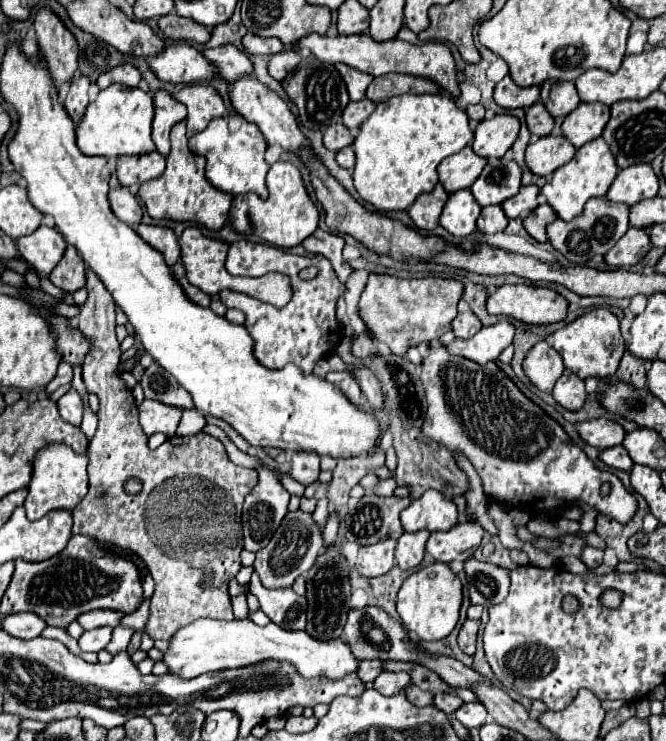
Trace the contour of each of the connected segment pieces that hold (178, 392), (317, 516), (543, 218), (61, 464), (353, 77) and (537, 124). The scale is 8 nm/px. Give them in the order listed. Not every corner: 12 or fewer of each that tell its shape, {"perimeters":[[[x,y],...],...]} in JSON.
{"perimeters":[[[159,363],[145,369],[145,397],[193,409],[191,395]],[[327,499],[317,501],[313,521],[323,529],[329,517]],[[539,205],[525,219],[525,231],[545,243],[547,223],[557,215],[549,205]],[[45,445],[33,461],[31,521],[73,509],[88,492],[88,459]],[[337,63],[351,101],[363,99],[373,77]],[[541,101],[525,109],[527,129],[545,137],[551,135],[553,117]]]}

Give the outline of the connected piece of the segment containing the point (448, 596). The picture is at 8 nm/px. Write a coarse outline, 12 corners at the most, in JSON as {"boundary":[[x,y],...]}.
{"boundary":[[447,563],[409,575],[397,595],[403,627],[447,637],[463,585]]}

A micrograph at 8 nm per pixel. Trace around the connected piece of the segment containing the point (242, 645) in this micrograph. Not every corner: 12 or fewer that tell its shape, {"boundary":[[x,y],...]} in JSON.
{"boundary":[[197,619],[163,653],[193,679],[261,659],[307,679],[359,667],[341,639],[249,619]]}

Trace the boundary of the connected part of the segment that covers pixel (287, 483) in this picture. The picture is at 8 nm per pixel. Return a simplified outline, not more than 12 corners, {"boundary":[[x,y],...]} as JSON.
{"boundary":[[281,475],[283,487],[301,497],[305,487],[291,475]]}

